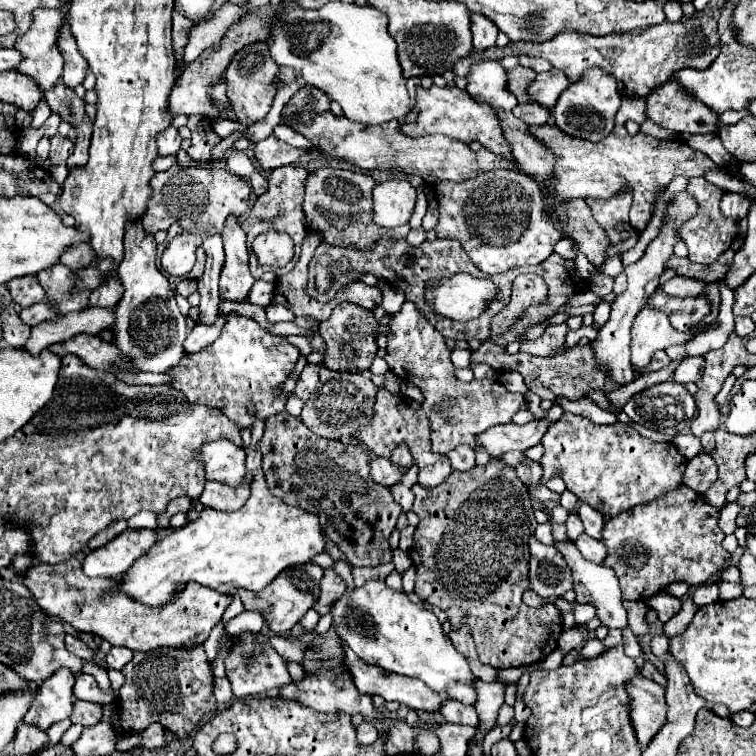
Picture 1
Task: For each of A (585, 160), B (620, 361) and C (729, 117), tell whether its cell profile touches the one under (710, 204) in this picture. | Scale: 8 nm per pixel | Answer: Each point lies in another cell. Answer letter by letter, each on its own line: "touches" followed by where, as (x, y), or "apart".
A: touches (696, 176)
B: touches (692, 214)
C: apart

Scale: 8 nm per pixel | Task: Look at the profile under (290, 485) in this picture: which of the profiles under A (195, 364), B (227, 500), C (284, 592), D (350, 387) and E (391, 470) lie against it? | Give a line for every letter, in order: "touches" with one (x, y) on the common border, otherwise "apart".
A: touches (275, 413)
B: apart
C: apart
D: touches (315, 432)
E: touches (370, 476)

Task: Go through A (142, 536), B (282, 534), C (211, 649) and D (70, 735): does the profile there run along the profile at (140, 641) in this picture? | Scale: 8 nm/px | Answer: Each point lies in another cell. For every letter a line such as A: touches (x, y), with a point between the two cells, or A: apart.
A: touches (96, 576)
B: touches (174, 594)
C: touches (210, 632)
D: apart

